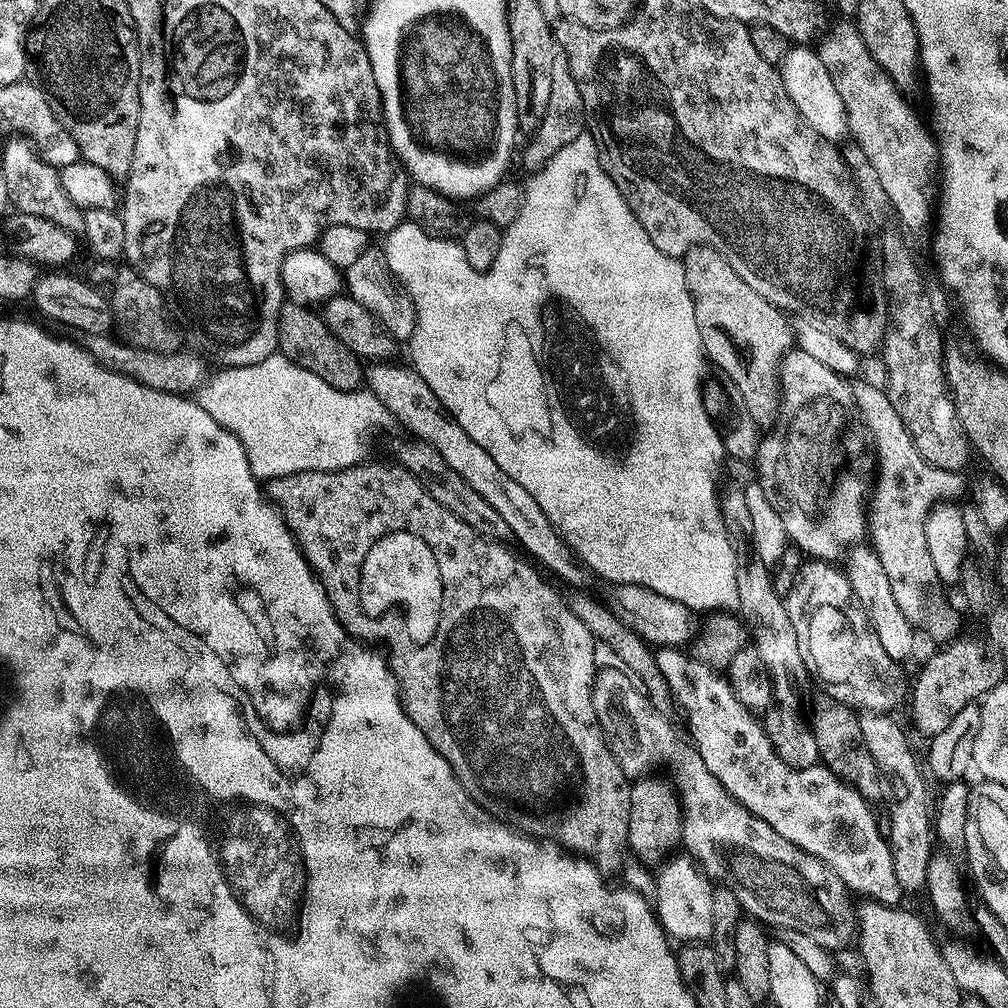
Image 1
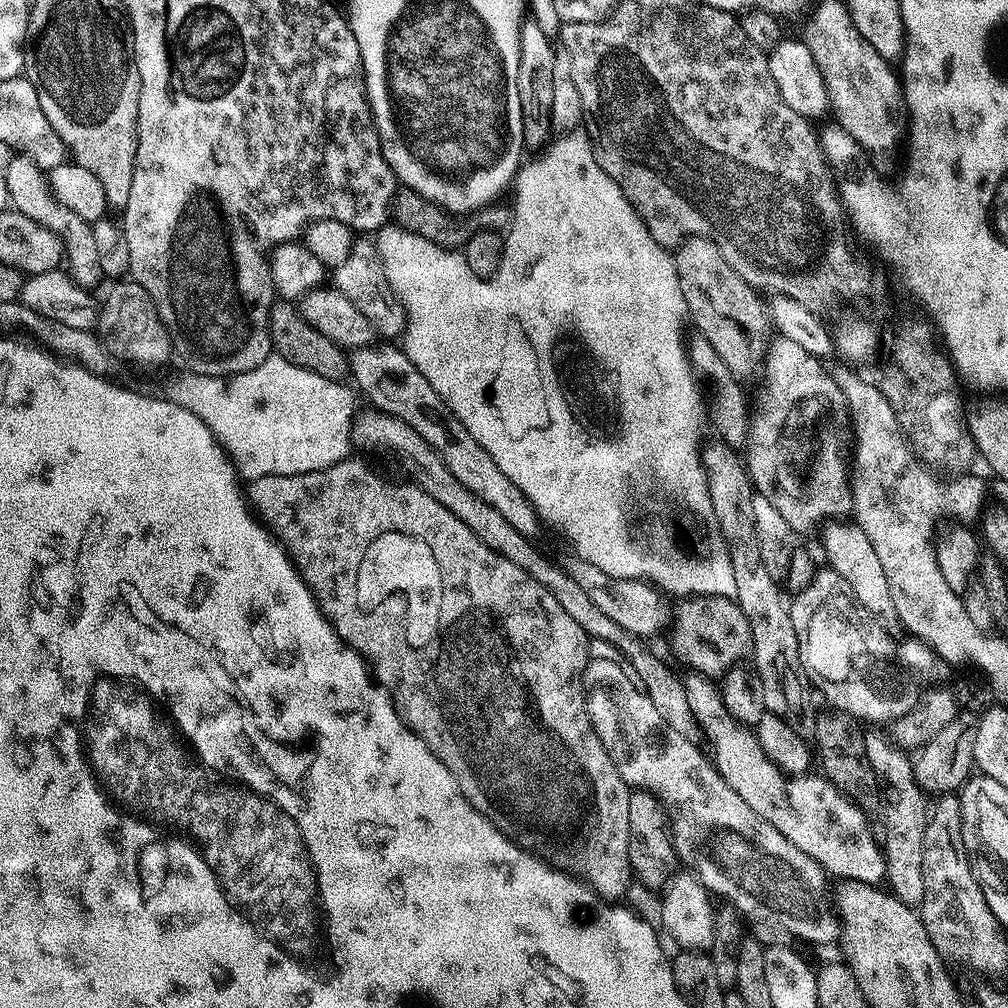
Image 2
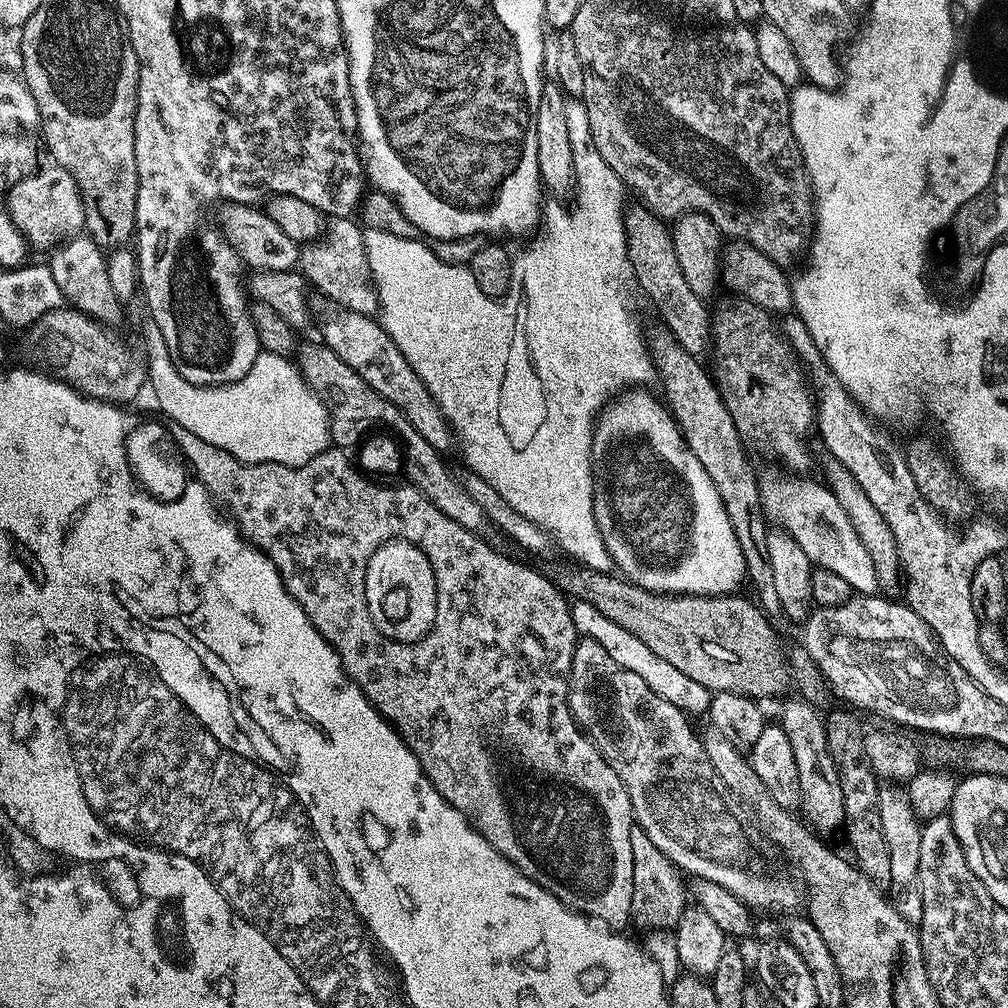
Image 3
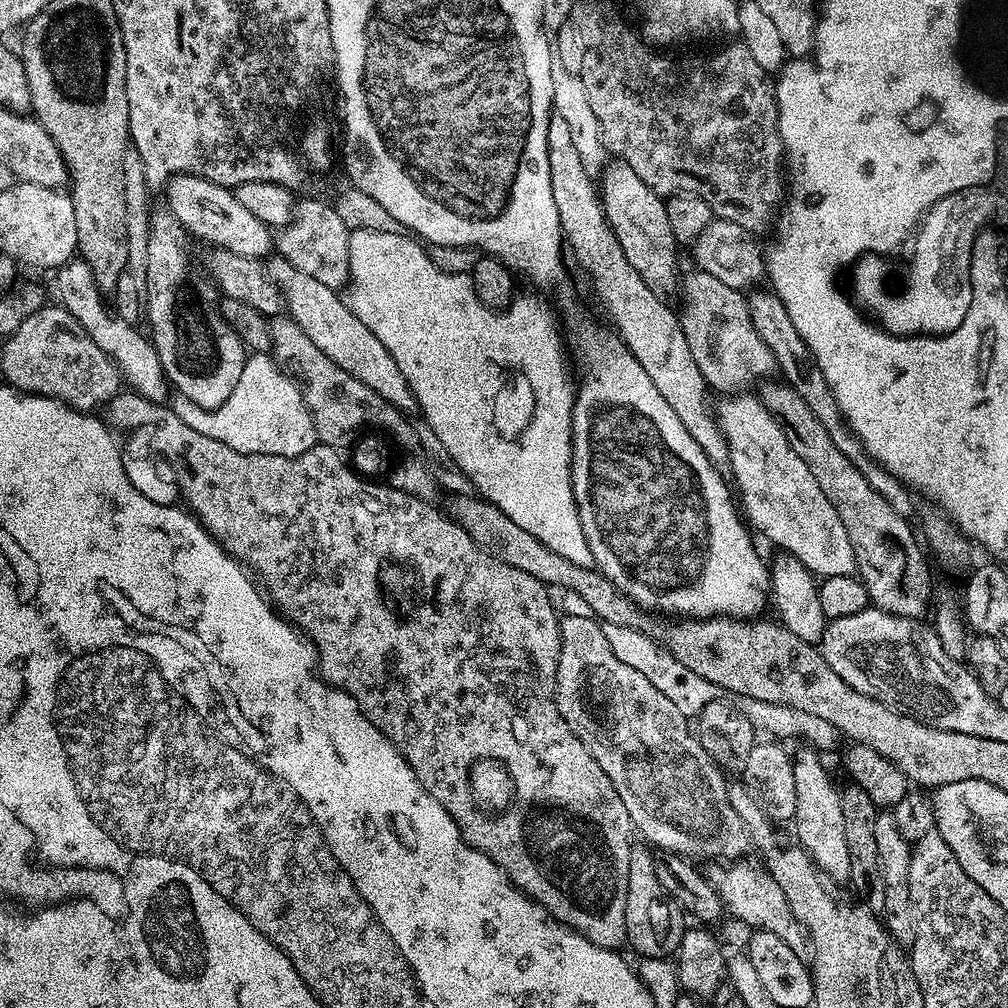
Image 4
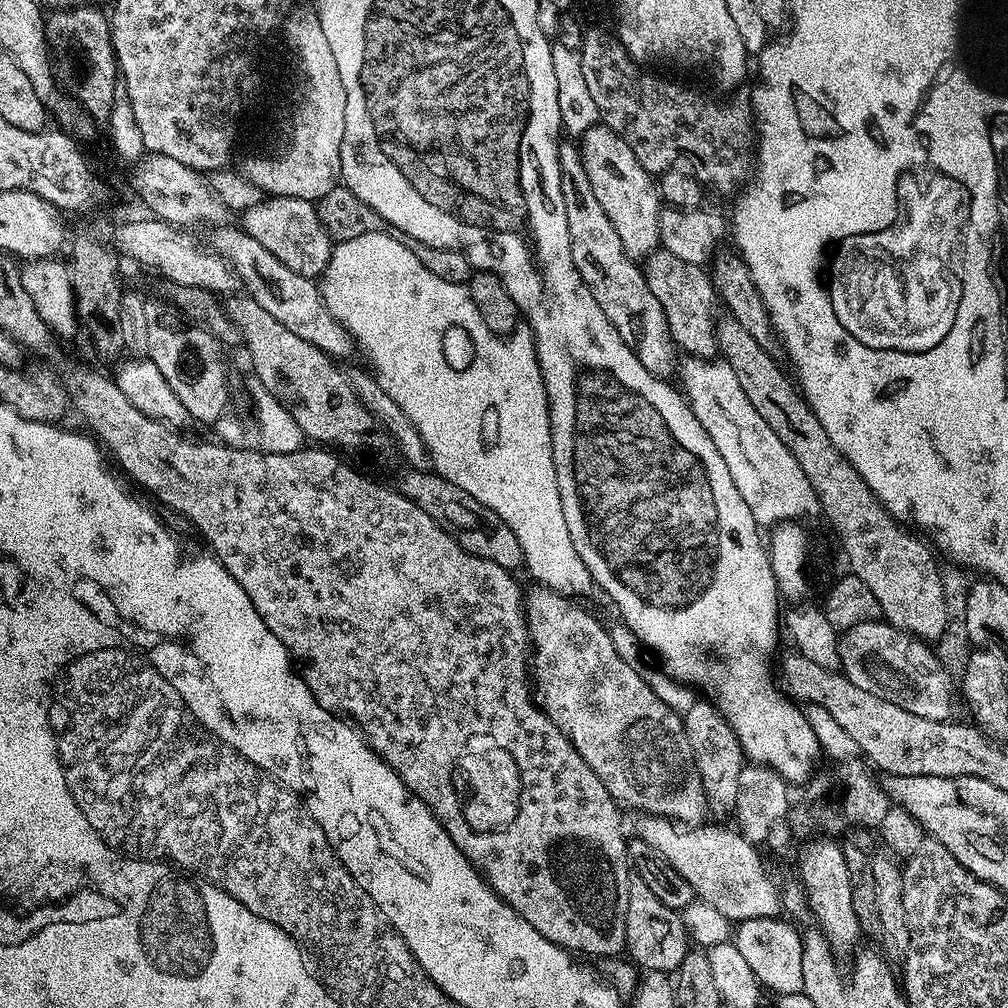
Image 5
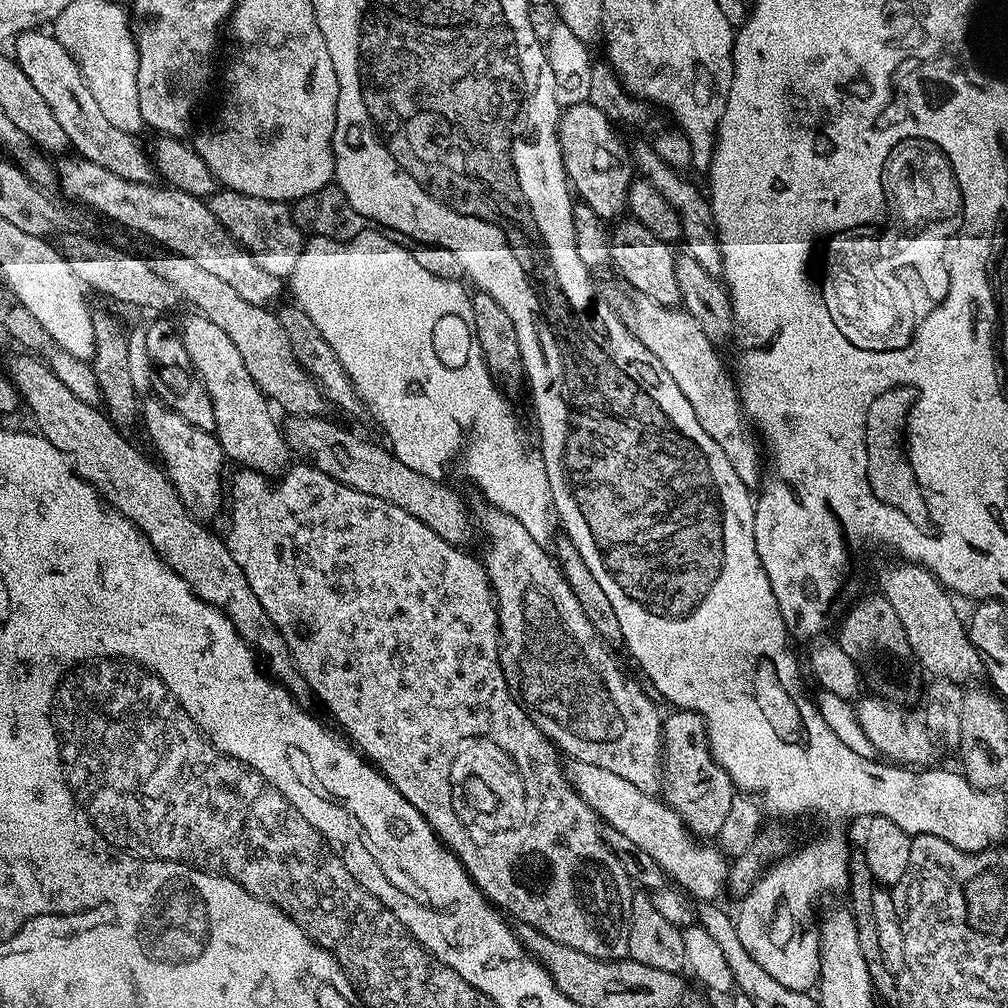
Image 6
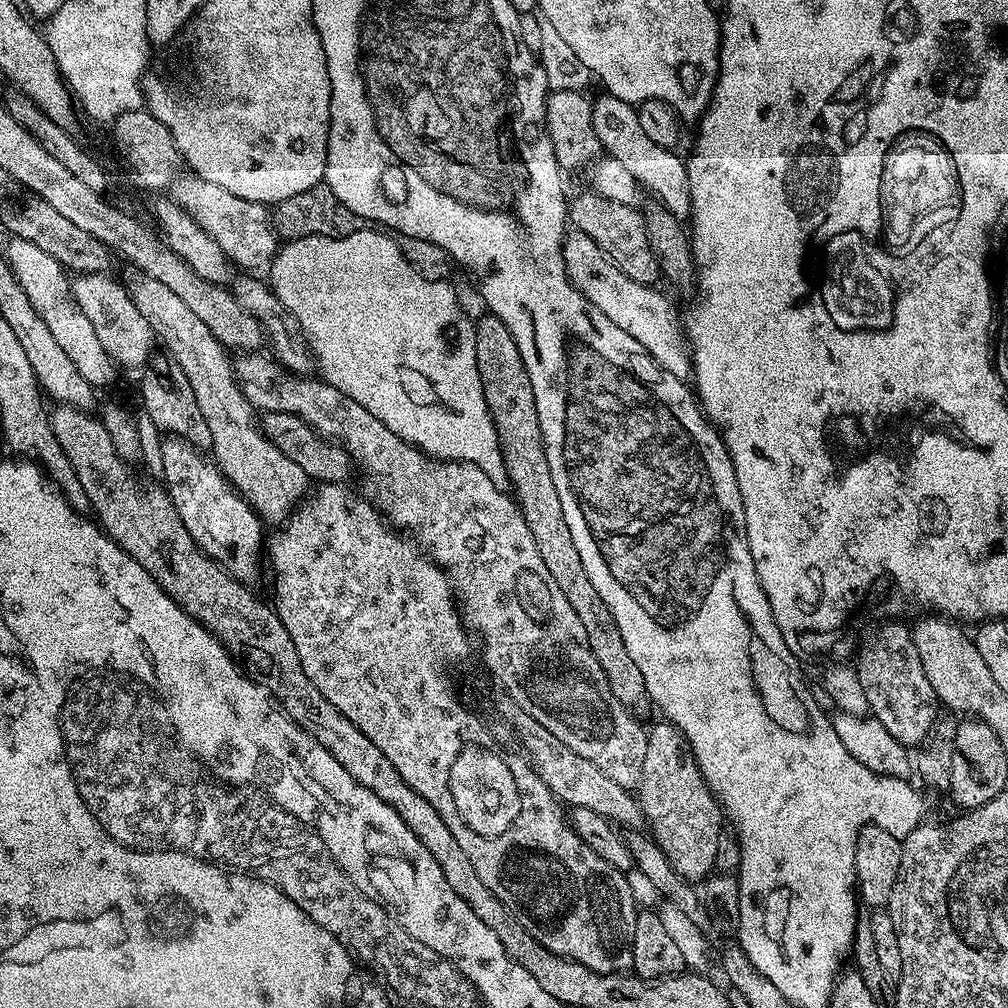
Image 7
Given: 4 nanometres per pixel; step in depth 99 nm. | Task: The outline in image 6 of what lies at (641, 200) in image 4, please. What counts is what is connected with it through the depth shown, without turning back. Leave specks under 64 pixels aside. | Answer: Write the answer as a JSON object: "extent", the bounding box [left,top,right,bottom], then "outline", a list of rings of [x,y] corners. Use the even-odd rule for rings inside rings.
{"extent":[556,103,634,218],"outline":[[[590,103],[575,104],[563,109],[560,123],[556,125],[564,173],[568,175],[571,187],[578,193],[579,199],[601,218],[616,218],[625,211],[629,185],[634,180],[634,164],[629,149],[624,149],[623,142],[612,128],[615,128],[613,121],[609,120],[607,114]]]}

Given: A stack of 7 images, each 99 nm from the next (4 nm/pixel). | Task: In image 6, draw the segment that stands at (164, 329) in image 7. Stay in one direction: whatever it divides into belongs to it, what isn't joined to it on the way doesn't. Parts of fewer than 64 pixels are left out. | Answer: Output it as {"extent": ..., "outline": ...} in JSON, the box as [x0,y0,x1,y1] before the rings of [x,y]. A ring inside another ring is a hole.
{"extent":[178,314,290,478],"outline":[[[199,314],[188,315],[192,316],[186,317],[182,322],[179,321],[178,331],[186,346],[188,361],[191,362],[193,370],[200,375],[201,382],[206,386],[206,394],[210,394],[210,402],[214,402],[215,433],[220,440],[225,457],[231,463],[233,460],[240,468],[262,472],[269,478],[279,477],[289,467],[290,451],[284,440],[281,425],[272,417],[273,409],[270,407],[268,397],[254,382],[254,378],[250,378],[250,370],[246,370],[246,362],[242,362],[242,354],[238,354],[238,346],[230,342],[229,336],[218,326],[214,326],[210,318]]]}

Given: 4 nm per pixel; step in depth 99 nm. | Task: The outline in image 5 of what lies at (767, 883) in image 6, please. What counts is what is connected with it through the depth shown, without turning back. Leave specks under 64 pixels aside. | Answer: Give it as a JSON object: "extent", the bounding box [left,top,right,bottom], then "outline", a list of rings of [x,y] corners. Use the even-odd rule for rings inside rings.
{"extent":[734,916,804,994],"outline":[[[770,916],[739,921],[734,932],[734,943],[765,989],[770,988],[776,992],[775,994],[798,992],[802,989],[802,946],[804,942],[795,923],[780,919]]]}

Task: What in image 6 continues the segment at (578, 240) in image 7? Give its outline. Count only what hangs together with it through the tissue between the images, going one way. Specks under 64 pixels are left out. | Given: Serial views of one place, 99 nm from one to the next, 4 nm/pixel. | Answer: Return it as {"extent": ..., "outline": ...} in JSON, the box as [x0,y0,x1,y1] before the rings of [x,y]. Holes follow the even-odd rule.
{"extent":[622,294,762,485],"outline":[[[639,294],[631,298],[632,305],[622,316],[624,325],[631,330],[634,338],[638,338],[638,342],[642,342],[642,346],[646,346],[646,350],[650,350],[650,354],[654,354],[654,358],[658,358],[658,362],[662,362],[678,390],[686,394],[686,402],[694,406],[694,414],[698,414],[698,422],[702,422],[702,430],[706,430],[706,434],[722,446],[726,458],[730,458],[730,466],[734,466],[734,474],[738,474],[746,485],[759,485],[762,480],[762,452],[758,444],[756,449],[755,442],[748,440],[749,425],[744,407],[736,394],[733,377],[724,376],[724,364],[716,353],[719,352],[717,345],[702,334],[702,326],[694,322],[689,312],[670,304],[659,304]]]}

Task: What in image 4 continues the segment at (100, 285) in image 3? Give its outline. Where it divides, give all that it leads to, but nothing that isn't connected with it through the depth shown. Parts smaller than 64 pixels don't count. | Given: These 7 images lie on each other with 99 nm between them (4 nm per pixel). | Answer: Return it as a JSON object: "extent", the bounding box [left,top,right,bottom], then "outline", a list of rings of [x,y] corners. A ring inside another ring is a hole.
{"extent":[54,258,170,404],"outline":[[[73,258],[55,269],[54,276],[59,307],[66,309],[79,322],[82,330],[86,330],[86,334],[94,338],[102,351],[116,362],[123,383],[142,398],[153,400],[156,404],[165,403],[169,399],[170,385],[156,348],[145,333],[143,336],[139,332],[141,329],[137,325],[124,321],[117,311],[104,305],[106,296],[100,291],[98,282],[94,282],[94,270],[90,270],[85,260]]]}

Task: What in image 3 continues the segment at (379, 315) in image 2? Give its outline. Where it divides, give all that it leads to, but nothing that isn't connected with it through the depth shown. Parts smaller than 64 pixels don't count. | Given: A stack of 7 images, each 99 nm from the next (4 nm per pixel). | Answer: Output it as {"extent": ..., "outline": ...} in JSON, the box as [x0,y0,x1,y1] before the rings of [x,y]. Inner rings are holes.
{"extent":[298,218,380,317],"outline":[[[352,218],[333,219],[326,239],[301,251],[298,268],[321,297],[324,295],[326,299],[341,304],[339,307],[343,311],[375,317],[380,312],[380,296],[376,292],[376,285],[372,283],[364,233],[361,225],[356,225],[356,222]]]}

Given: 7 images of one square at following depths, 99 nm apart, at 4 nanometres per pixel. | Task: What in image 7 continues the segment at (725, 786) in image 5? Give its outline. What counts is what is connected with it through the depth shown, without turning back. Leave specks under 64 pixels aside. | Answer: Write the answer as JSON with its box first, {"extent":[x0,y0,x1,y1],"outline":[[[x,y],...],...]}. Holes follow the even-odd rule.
{"extent":[638,723,726,882],"outline":[[[659,723],[647,729],[646,759],[642,761],[638,789],[640,809],[644,812],[647,831],[666,858],[670,858],[670,866],[678,870],[685,882],[700,882],[716,867],[718,838],[725,831],[726,817],[696,765],[688,739],[674,725]]]}

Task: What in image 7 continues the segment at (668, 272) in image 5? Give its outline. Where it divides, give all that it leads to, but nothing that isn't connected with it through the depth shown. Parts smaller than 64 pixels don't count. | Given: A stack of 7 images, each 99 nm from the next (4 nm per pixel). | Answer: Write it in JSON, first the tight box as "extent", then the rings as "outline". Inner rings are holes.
{"extent":[568,190,661,286],"outline":[[[584,190],[581,196],[571,197],[568,218],[571,227],[591,238],[612,259],[614,266],[618,266],[618,270],[626,274],[626,278],[634,278],[634,282],[642,282],[649,286],[655,285],[656,279],[661,279],[660,262],[646,238],[643,211],[611,201],[610,198],[599,196],[591,190]]]}

